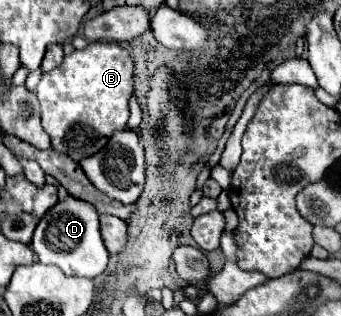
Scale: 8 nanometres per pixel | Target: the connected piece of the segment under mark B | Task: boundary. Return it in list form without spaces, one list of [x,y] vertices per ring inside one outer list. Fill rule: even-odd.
[[[90,42],[84,50],[64,56],[64,62],[44,72],[36,94],[42,108],[42,126],[52,140],[52,148],[80,162],[104,144],[116,130],[124,130],[130,108],[128,100],[134,92],[134,60],[118,44]]]

